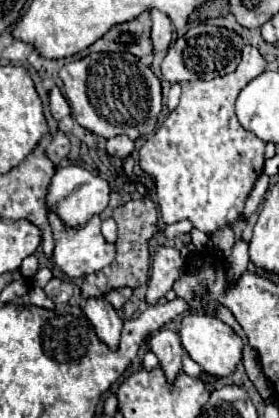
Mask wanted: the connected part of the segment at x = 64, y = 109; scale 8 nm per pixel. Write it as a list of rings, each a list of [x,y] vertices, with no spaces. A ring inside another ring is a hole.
[[[56,86],[50,90],[50,112],[56,122],[60,122],[64,116],[70,116],[70,106]]]

